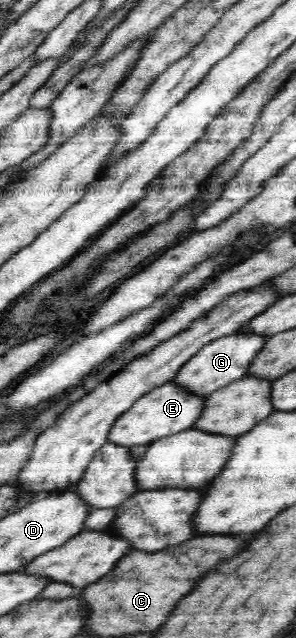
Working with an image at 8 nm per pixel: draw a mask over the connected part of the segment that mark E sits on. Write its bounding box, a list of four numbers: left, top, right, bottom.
[107,382,204,448]

